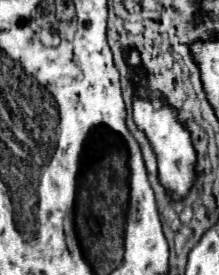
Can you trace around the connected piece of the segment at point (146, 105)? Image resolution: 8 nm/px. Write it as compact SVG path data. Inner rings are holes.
M134 98L134 122L148 136L148 140L150 140L154 152L156 152L158 172L160 172L162 186L176 200L184 198L186 192L190 190L190 186L196 180L196 172L194 172L196 152L192 148L192 140L190 140L188 130L176 120L176 110L168 108L166 104L162 104L160 108L156 108L150 98Z

